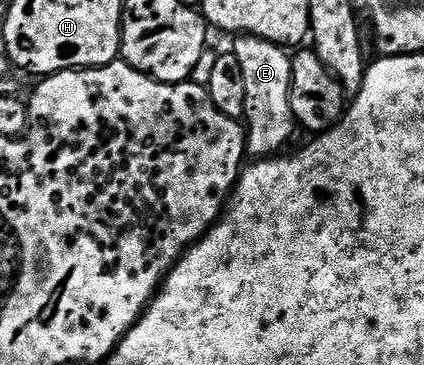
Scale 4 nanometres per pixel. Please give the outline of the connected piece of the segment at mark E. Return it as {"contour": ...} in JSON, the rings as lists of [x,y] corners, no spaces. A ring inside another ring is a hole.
{"contour":[[[238,34],[231,53],[239,57],[243,68],[243,85],[247,89],[244,130],[247,132],[247,151],[253,157],[273,157],[295,132],[291,113],[291,73],[293,61],[290,52],[276,43],[254,35]]]}

